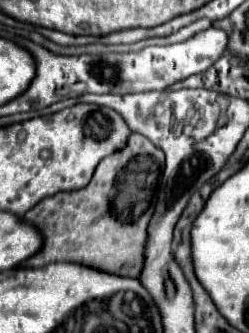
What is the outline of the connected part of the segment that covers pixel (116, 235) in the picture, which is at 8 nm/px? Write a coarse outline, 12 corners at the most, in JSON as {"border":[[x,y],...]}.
{"border":[[131,133],[87,187],[23,221],[69,261],[135,279],[163,151]]}

